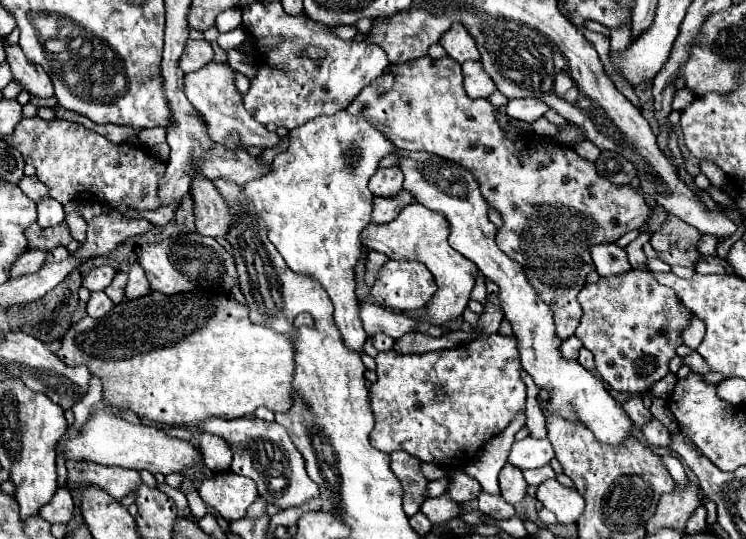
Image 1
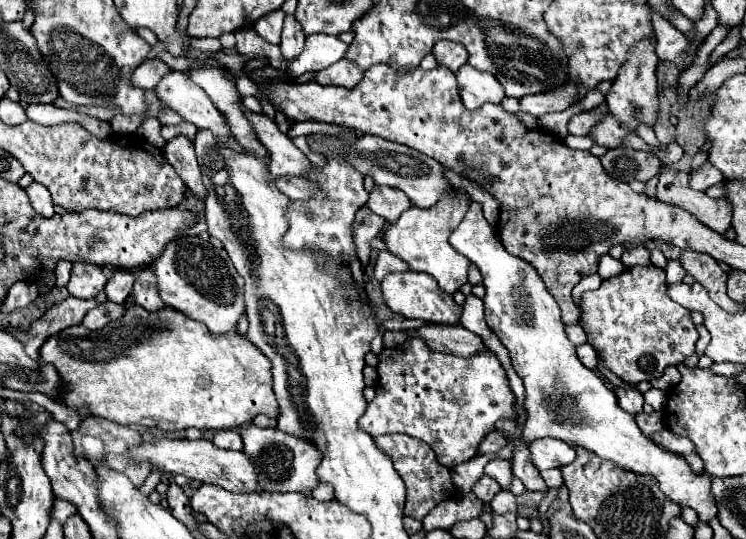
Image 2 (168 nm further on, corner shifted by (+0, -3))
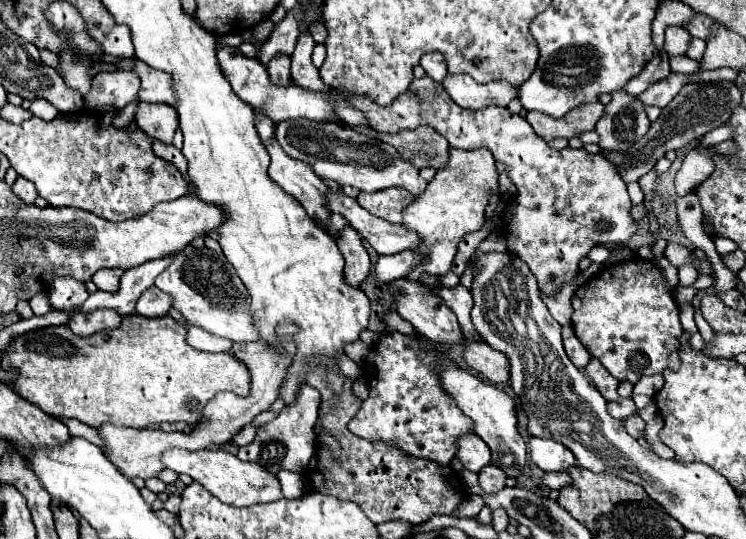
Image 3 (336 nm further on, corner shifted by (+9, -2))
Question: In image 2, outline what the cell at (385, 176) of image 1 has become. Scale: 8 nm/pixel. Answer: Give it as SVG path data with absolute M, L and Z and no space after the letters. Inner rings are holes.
M375 185L369 193L369 201L367 207L385 217L389 223L395 223L395 219L399 219L399 215L411 207L411 201L407 199L407 195L395 187L389 185Z

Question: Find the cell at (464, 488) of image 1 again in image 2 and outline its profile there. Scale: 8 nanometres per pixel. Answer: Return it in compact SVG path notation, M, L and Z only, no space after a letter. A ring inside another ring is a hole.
M481 477L481 479L473 485L471 493L473 493L477 499L481 499L483 503L489 503L499 489L501 489L501 487L499 487L499 483L495 483L495 479L491 479L491 477Z

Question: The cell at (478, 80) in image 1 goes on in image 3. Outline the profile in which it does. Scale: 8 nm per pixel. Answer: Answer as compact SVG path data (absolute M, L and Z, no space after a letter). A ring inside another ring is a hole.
M468 74L446 76L442 82L448 96L466 110L480 110L486 106L508 106L510 100L518 98L518 86L512 86L504 80L478 84Z

